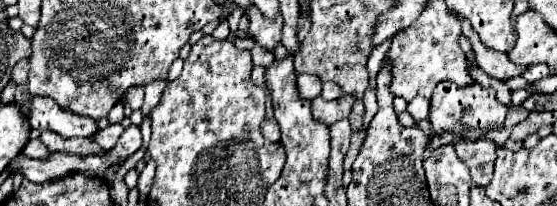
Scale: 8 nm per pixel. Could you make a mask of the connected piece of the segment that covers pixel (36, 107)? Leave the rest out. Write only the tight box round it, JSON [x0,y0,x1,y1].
[28,97,98,139]

